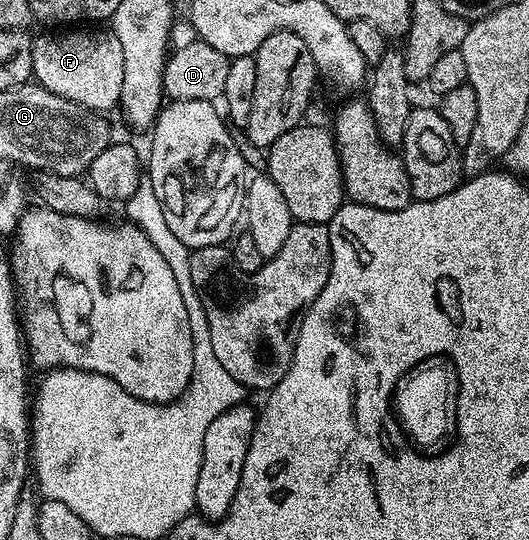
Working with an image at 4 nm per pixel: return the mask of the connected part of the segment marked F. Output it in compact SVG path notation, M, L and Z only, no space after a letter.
M100 30L97 34L88 32L70 32L68 34L46 34L37 36L32 40L32 62L33 77L35 81L52 91L53 94L60 95L72 102L77 102L87 111L104 114L106 110L114 109L119 105L122 97L124 78L124 56L123 49L112 30Z

